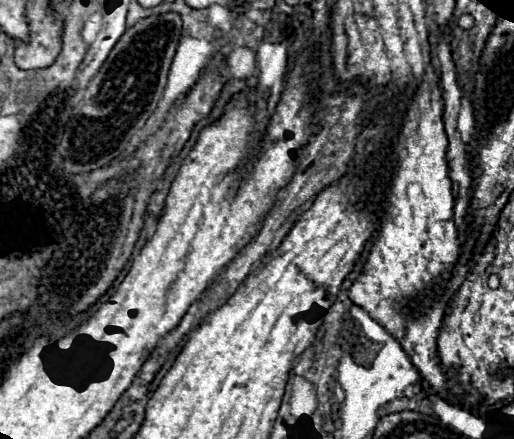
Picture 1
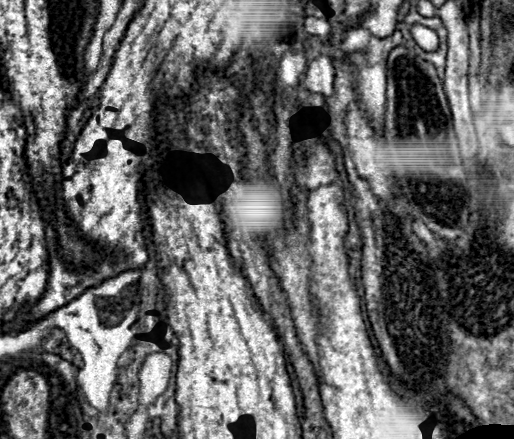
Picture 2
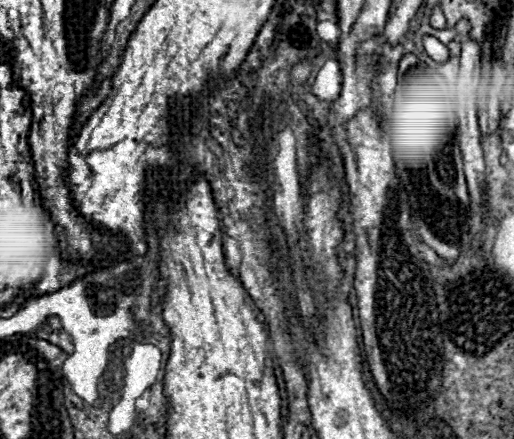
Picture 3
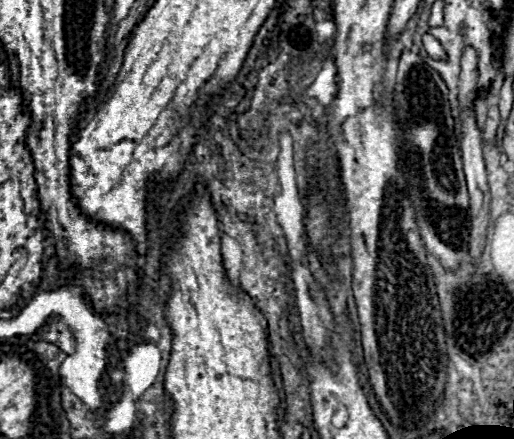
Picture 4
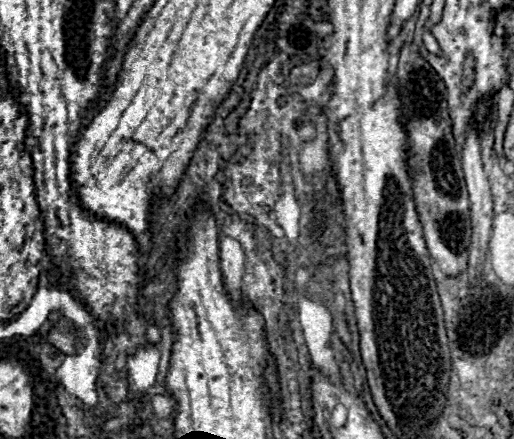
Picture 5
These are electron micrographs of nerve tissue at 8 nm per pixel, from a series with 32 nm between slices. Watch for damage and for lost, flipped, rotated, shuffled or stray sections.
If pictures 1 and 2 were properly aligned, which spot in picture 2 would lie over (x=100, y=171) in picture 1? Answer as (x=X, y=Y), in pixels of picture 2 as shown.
(x=420, y=223)

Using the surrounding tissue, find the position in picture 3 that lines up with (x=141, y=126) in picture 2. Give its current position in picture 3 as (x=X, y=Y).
(x=148, y=118)

